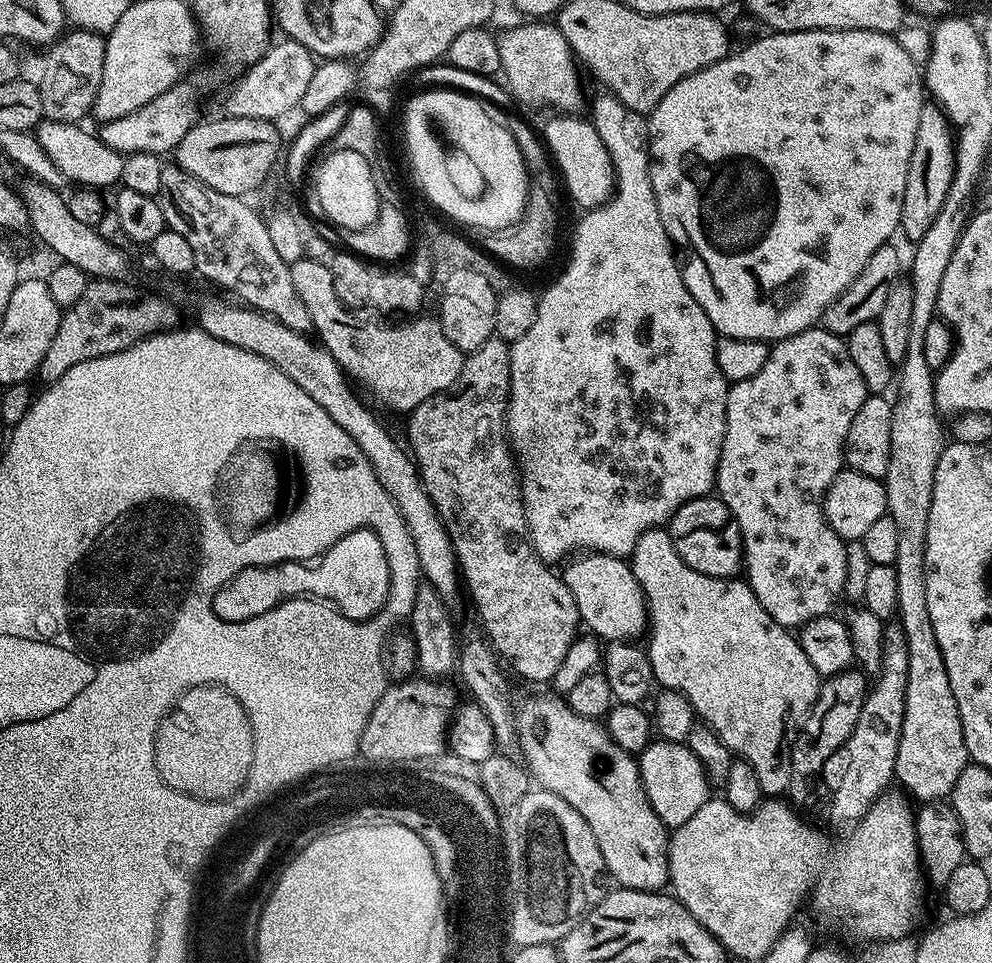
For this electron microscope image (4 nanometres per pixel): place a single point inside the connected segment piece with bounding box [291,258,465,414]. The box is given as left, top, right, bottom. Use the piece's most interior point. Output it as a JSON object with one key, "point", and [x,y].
{"point":[403,364]}

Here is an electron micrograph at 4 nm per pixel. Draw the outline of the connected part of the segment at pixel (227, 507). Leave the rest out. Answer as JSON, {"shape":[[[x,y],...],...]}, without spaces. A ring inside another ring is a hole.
{"shape":[[[252,436],[252,440],[240,440],[240,444],[228,452],[228,460],[220,464],[220,472],[216,472],[216,488],[212,488],[212,500],[216,500],[216,516],[220,516],[224,532],[232,536],[232,544],[244,544],[244,540],[260,536],[264,528],[276,528],[280,520],[288,520],[288,516],[304,504],[304,492],[308,492],[308,476],[304,476],[304,460],[300,460],[296,444],[284,444],[284,436]],[[288,472],[293,476],[294,486],[289,492]]]}

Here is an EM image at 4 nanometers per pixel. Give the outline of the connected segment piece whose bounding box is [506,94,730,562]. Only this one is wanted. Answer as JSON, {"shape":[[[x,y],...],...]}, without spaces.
{"shape":[[[603,95],[593,102],[590,119],[598,130],[598,138],[602,138],[602,146],[606,146],[610,154],[613,168],[616,169],[616,187],[606,203],[599,208],[585,211],[584,217],[577,222],[576,233],[572,236],[572,253],[568,256],[564,273],[544,293],[539,293],[534,324],[526,334],[511,341],[508,350],[510,390],[506,435],[520,473],[520,492],[524,495],[528,538],[532,541],[536,553],[545,562],[564,562],[573,553],[590,552],[604,552],[608,556],[621,558],[631,557],[642,534],[646,534],[651,528],[667,525],[683,504],[699,496],[709,495],[715,489],[716,467],[726,434],[726,398],[730,382],[722,374],[722,370],[718,370],[718,333],[710,318],[706,318],[706,310],[702,310],[694,294],[690,294],[684,281],[681,261],[674,251],[672,241],[668,239],[662,214],[658,214],[658,202],[654,198],[654,186],[650,178],[652,158],[648,154],[648,121],[641,113],[626,107],[617,96]]]}

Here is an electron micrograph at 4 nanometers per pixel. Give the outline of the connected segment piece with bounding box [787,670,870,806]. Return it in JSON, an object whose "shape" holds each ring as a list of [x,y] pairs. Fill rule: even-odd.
{"shape":[[[860,670],[841,672],[838,676],[827,677],[821,683],[814,706],[804,719],[804,727],[796,738],[796,747],[792,749],[792,785],[788,788],[787,795],[793,805],[801,806],[800,804],[807,802],[808,783],[823,773],[826,758],[830,758],[830,754],[834,754],[834,750],[838,750],[846,742],[846,738],[850,738],[858,722],[858,714],[862,714],[869,687],[869,677]]]}

